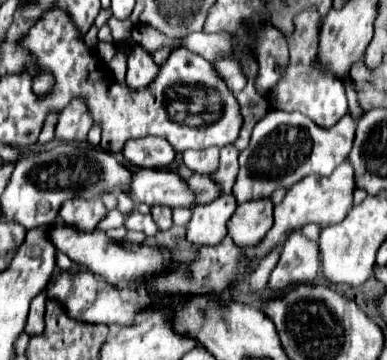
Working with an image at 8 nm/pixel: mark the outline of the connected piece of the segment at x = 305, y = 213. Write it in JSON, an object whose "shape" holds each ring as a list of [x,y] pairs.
{"shape":[[[350,162],[340,164],[332,176],[306,176],[304,180],[300,180],[300,184],[294,184],[286,198],[274,208],[274,226],[268,232],[268,236],[256,246],[248,250],[248,260],[260,260],[262,256],[266,256],[266,252],[270,252],[272,246],[280,244],[286,240],[286,234],[290,230],[302,228],[310,222],[326,226],[326,224],[336,224],[340,220],[344,220],[344,216],[348,214],[348,206],[352,208],[352,200],[354,200],[354,190],[356,190],[356,182],[354,182],[354,168]]]}

